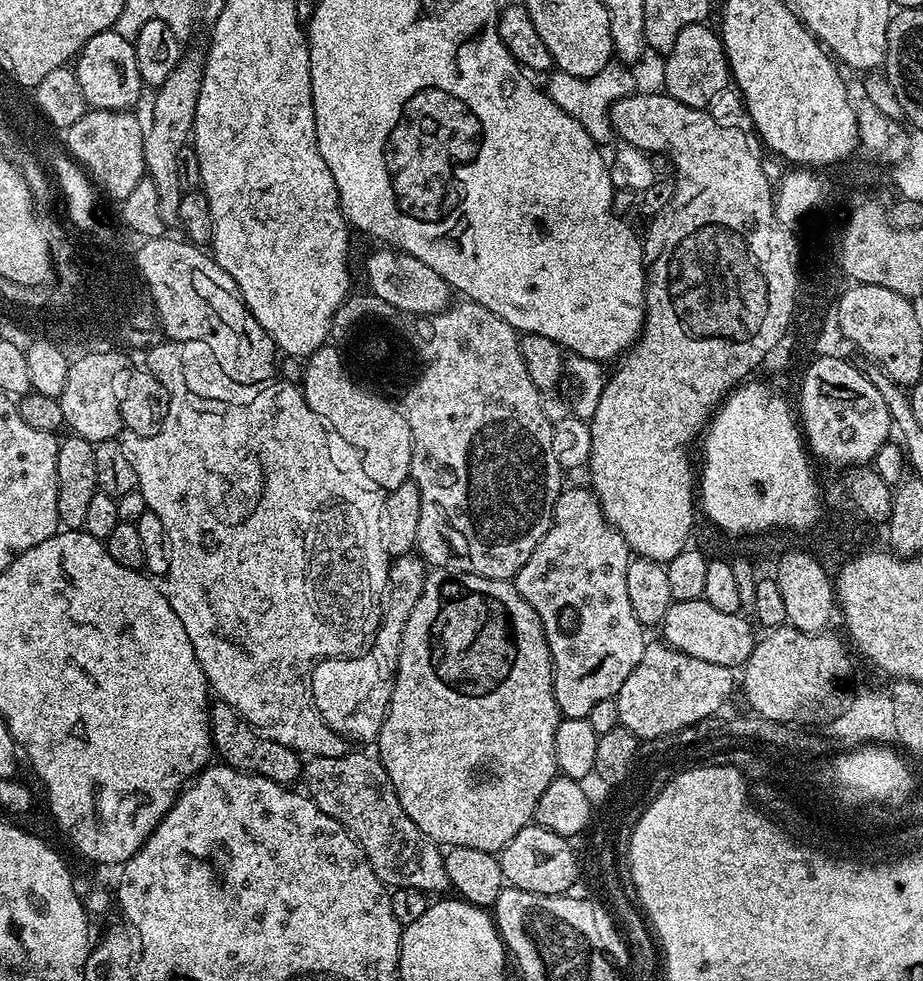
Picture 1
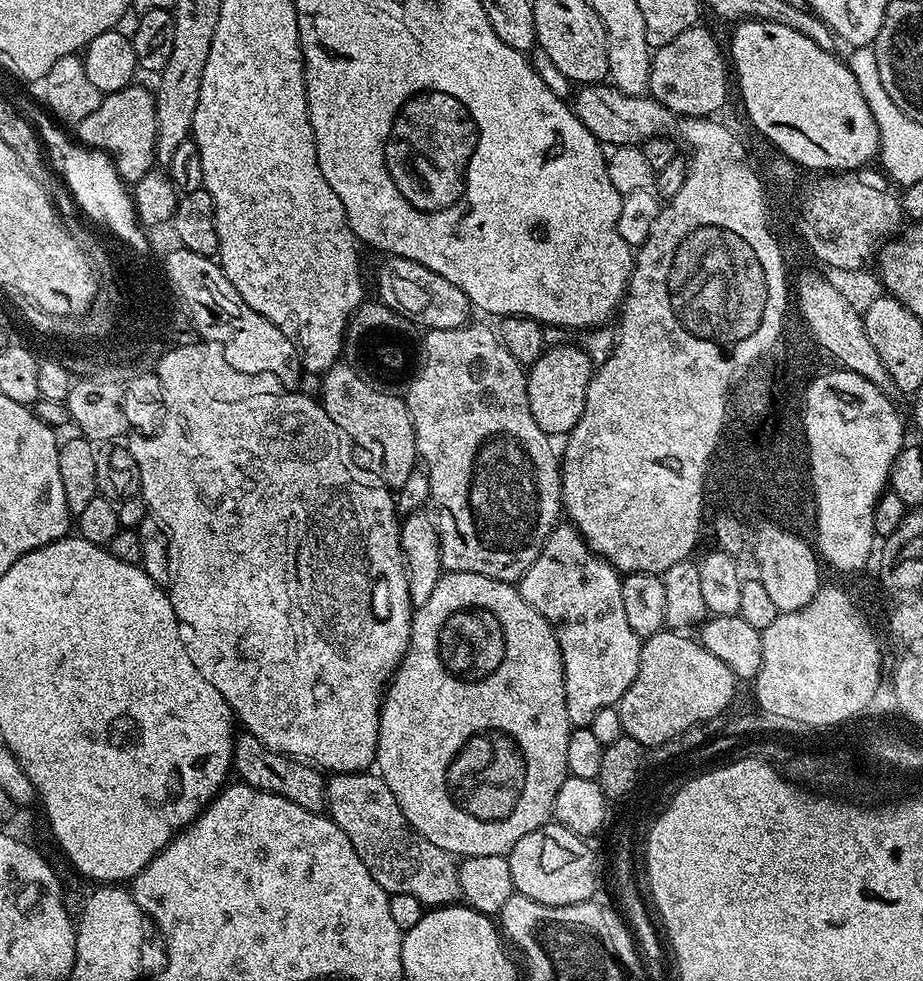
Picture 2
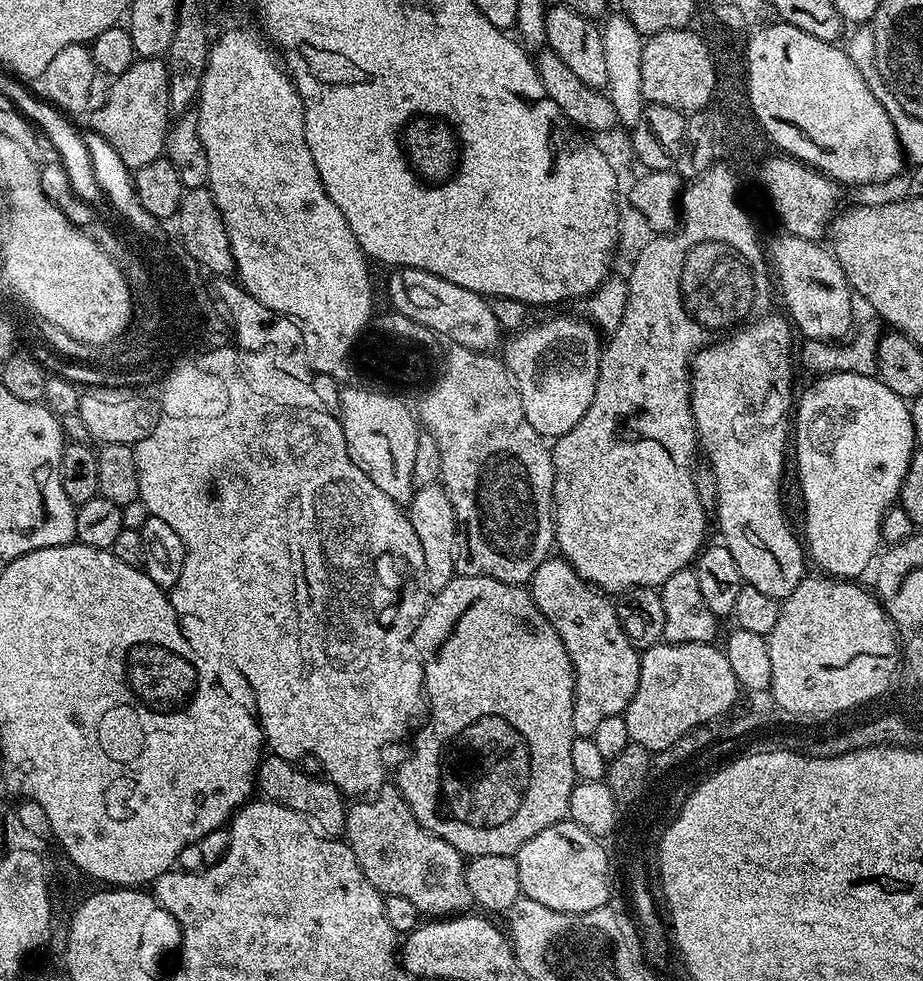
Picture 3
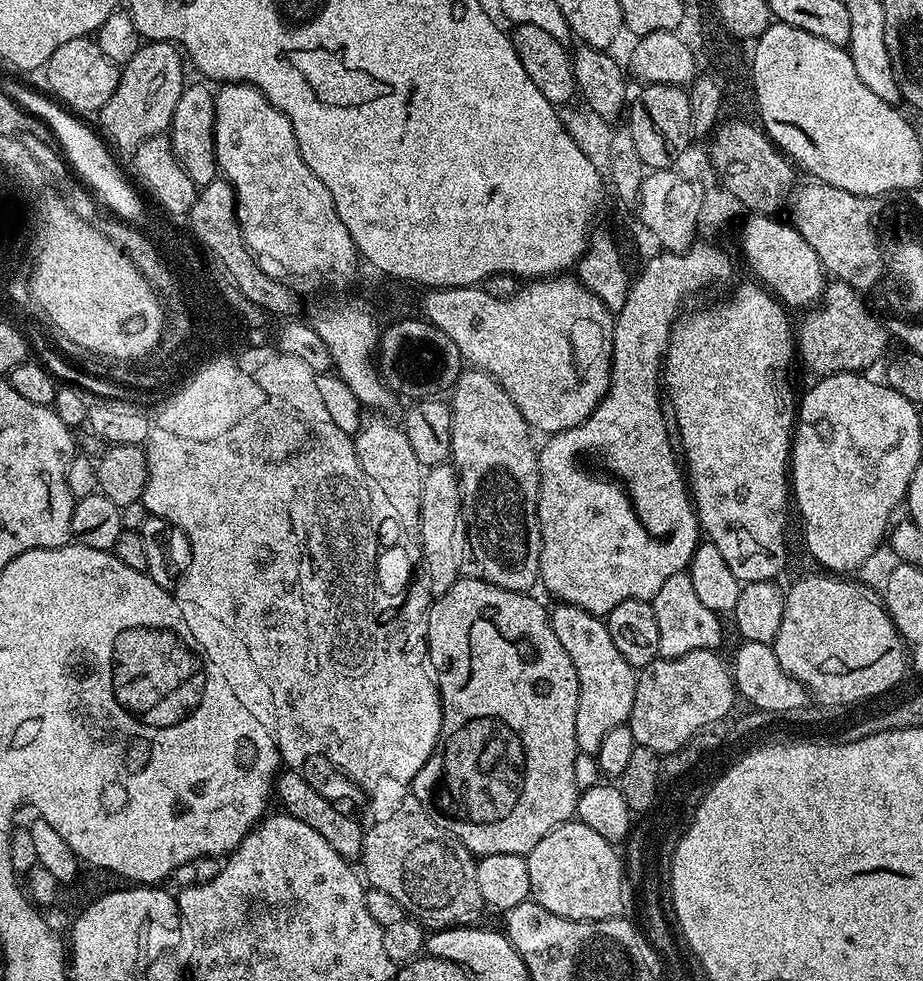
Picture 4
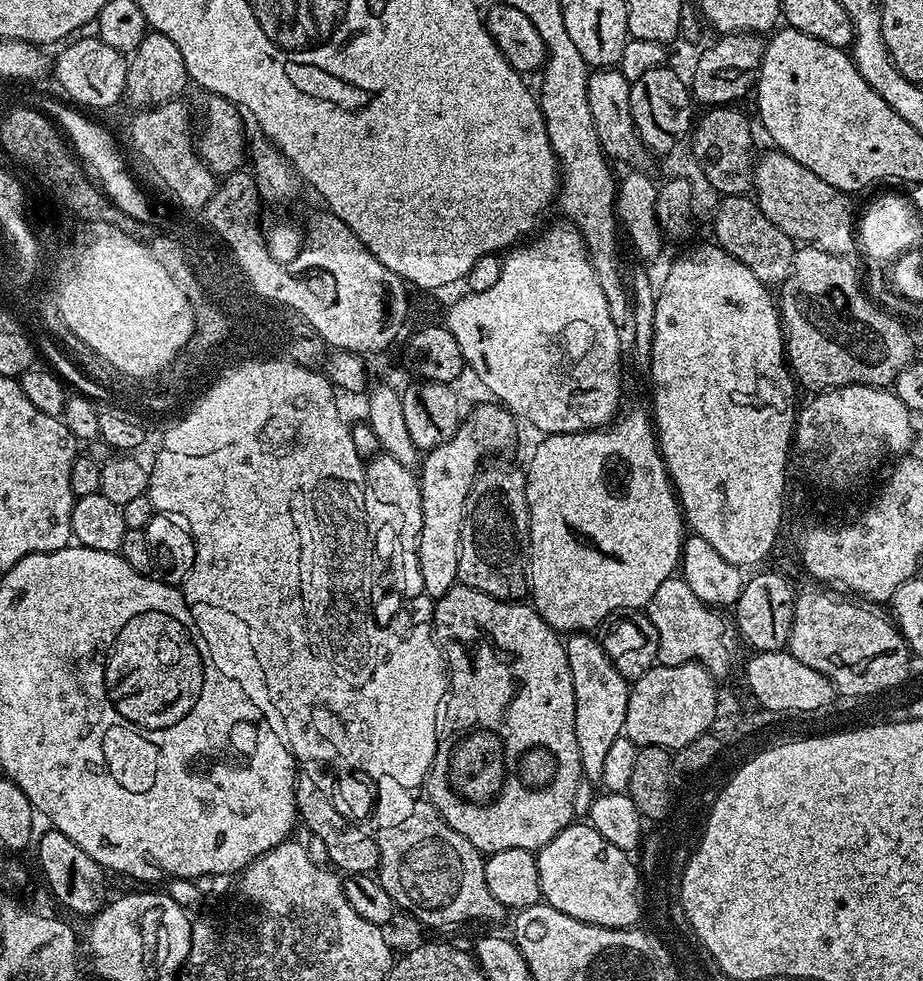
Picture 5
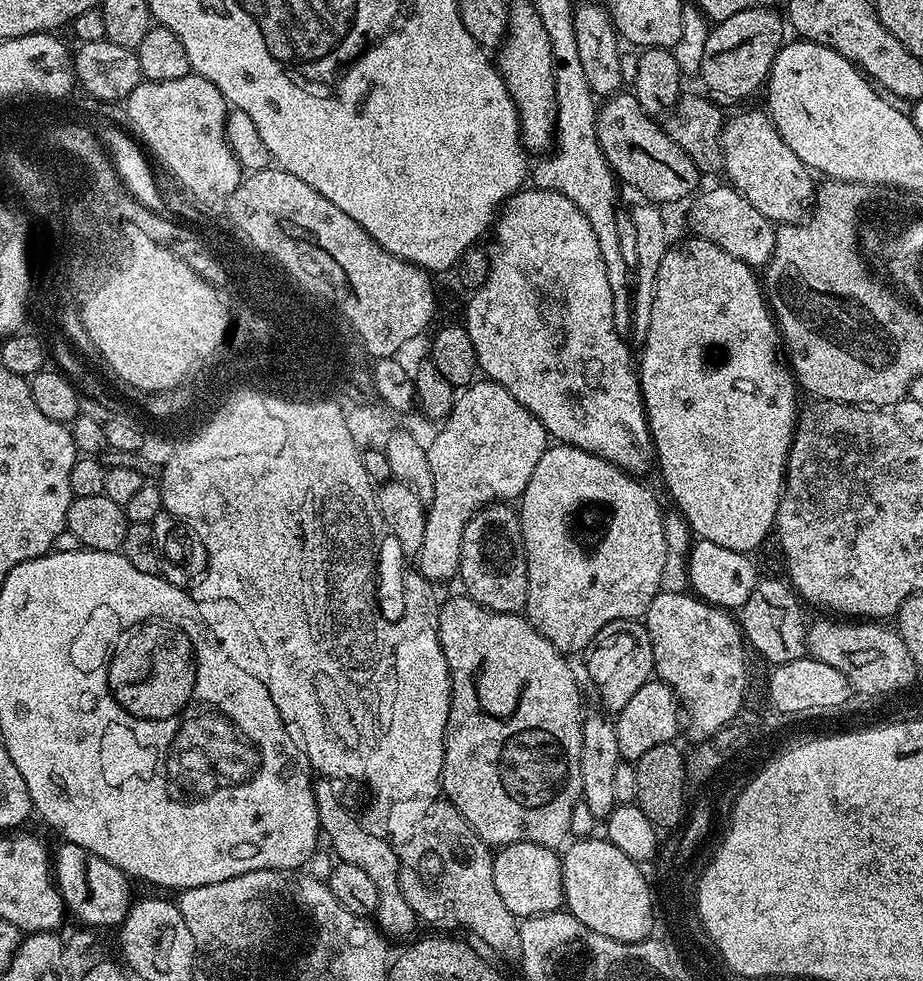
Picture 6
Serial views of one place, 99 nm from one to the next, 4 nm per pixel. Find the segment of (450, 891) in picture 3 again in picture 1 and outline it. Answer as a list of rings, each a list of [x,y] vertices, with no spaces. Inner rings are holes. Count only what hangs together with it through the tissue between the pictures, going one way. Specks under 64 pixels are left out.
[[[348,750],[338,758],[311,757],[303,765],[302,780],[303,783],[308,783],[307,795],[312,797],[318,810],[322,810],[322,814],[338,821],[360,843],[360,848],[370,862],[374,874],[378,874],[378,878],[389,889],[413,888],[433,894],[433,892],[440,892],[443,888],[449,887],[441,849],[435,840],[422,834],[422,830],[418,830],[418,826],[414,826],[414,822],[410,822],[406,810],[402,810],[402,802],[398,802],[398,794],[386,774],[386,770],[380,765],[379,759],[375,755],[367,756],[364,752]]]

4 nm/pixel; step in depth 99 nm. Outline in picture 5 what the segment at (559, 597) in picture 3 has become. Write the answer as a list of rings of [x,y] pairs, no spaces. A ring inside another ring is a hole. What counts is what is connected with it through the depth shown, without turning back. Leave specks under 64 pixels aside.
[[[572,634],[563,641],[574,682],[574,738],[578,738],[580,771],[596,782],[603,774],[602,766],[614,738],[624,731],[629,681],[616,668],[599,639],[592,634]]]

